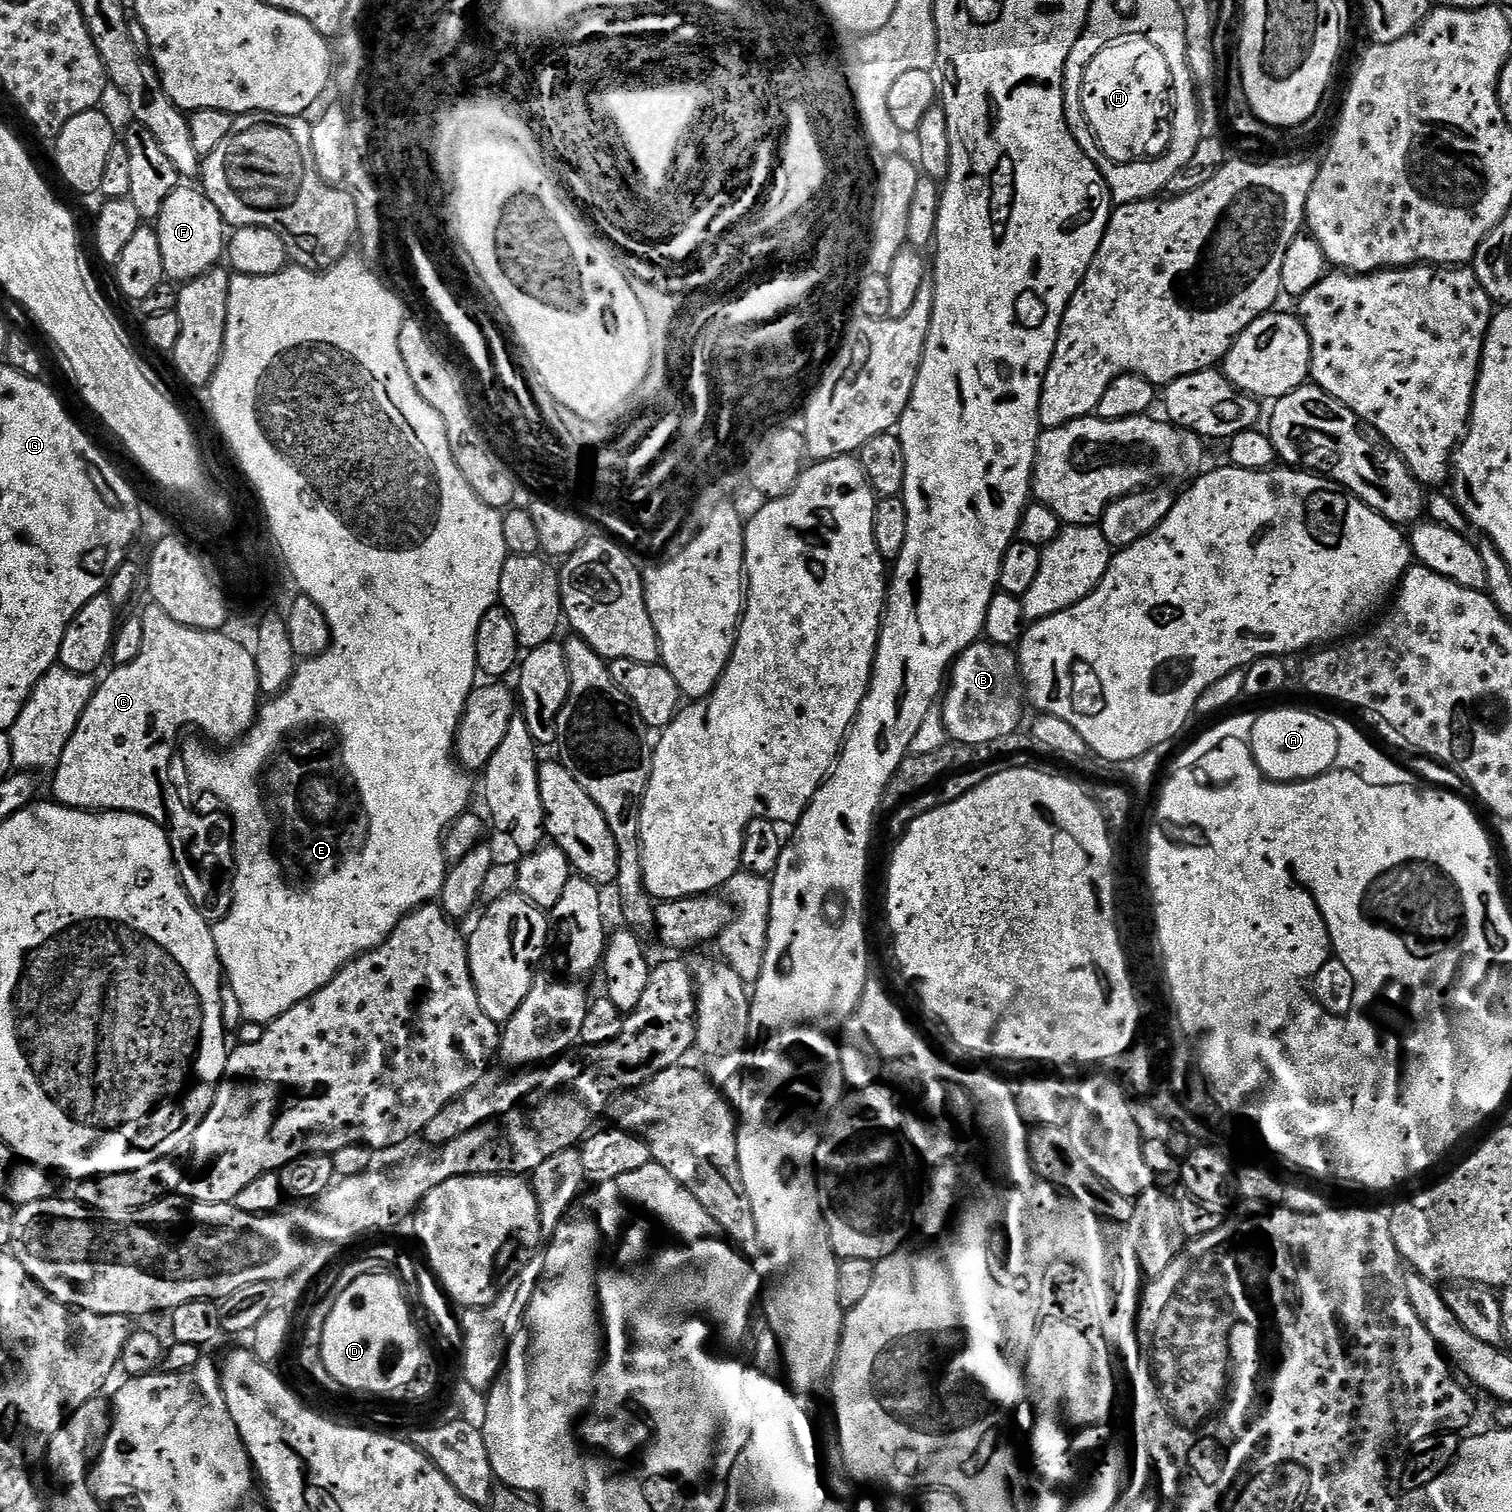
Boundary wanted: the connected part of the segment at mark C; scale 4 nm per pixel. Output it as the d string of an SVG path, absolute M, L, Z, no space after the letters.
M149 603L147 607L140 616L142 650L138 650L134 662L113 667L113 672L99 681L54 769L51 799L67 808L93 812L137 812L155 824L164 824L168 816L168 767L172 764L176 735L193 724L213 736L220 743L217 745L235 745L255 725L262 693L251 647L243 648L224 630L213 634L182 626L182 622L174 622L157 604Z

